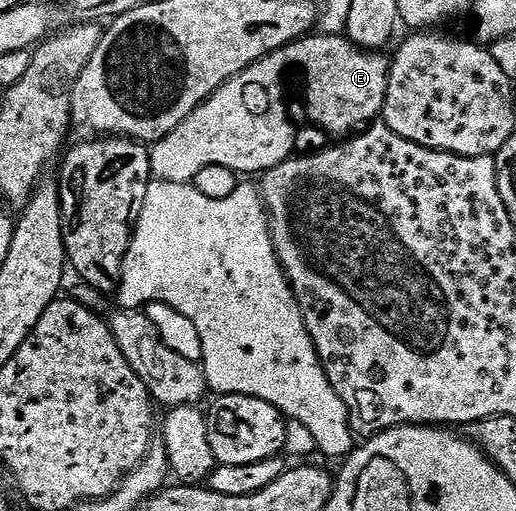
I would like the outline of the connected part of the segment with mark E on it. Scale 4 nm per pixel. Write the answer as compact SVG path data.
M319 32L297 42L290 42L288 46L275 50L268 58L255 62L248 70L241 71L237 77L230 78L193 113L185 116L185 120L181 120L181 124L177 124L177 128L173 128L169 136L154 143L150 147L152 175L160 182L191 184L194 183L197 172L201 172L201 168L209 168L209 164L221 164L240 176L262 176L268 170L277 168L277 164L286 162L296 153L295 130L287 119L287 106L283 103L283 73L290 66L300 66L307 77L307 114L321 129L328 130L331 134L343 134L346 130L354 131L378 119L383 112L389 69L388 59L383 59L383 56L379 52L360 50L346 36L337 34Z

